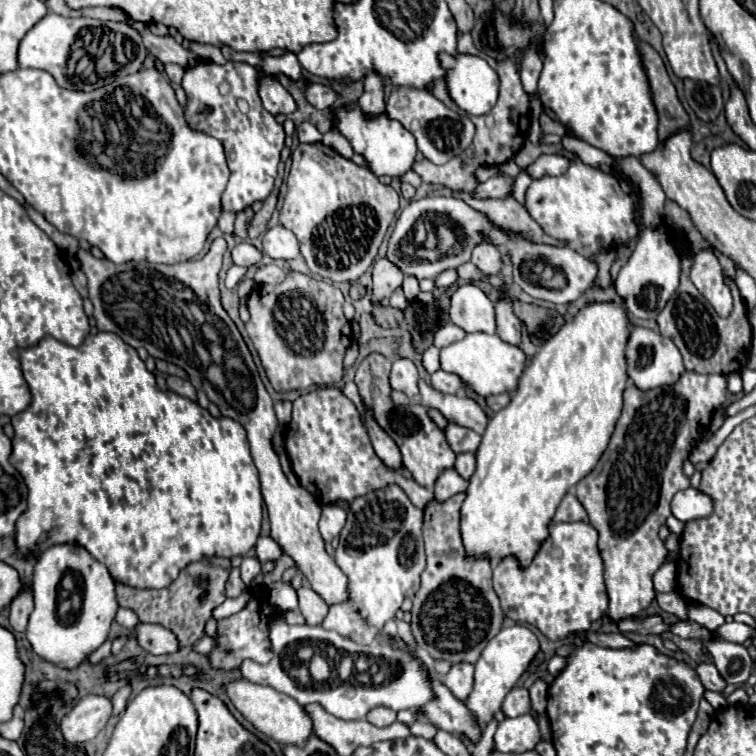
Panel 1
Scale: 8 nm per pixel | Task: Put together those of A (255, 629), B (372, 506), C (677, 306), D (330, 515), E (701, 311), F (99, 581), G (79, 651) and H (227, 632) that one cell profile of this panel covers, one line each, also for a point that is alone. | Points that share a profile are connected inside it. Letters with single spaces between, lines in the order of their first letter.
A H
B
C E
D
F G

